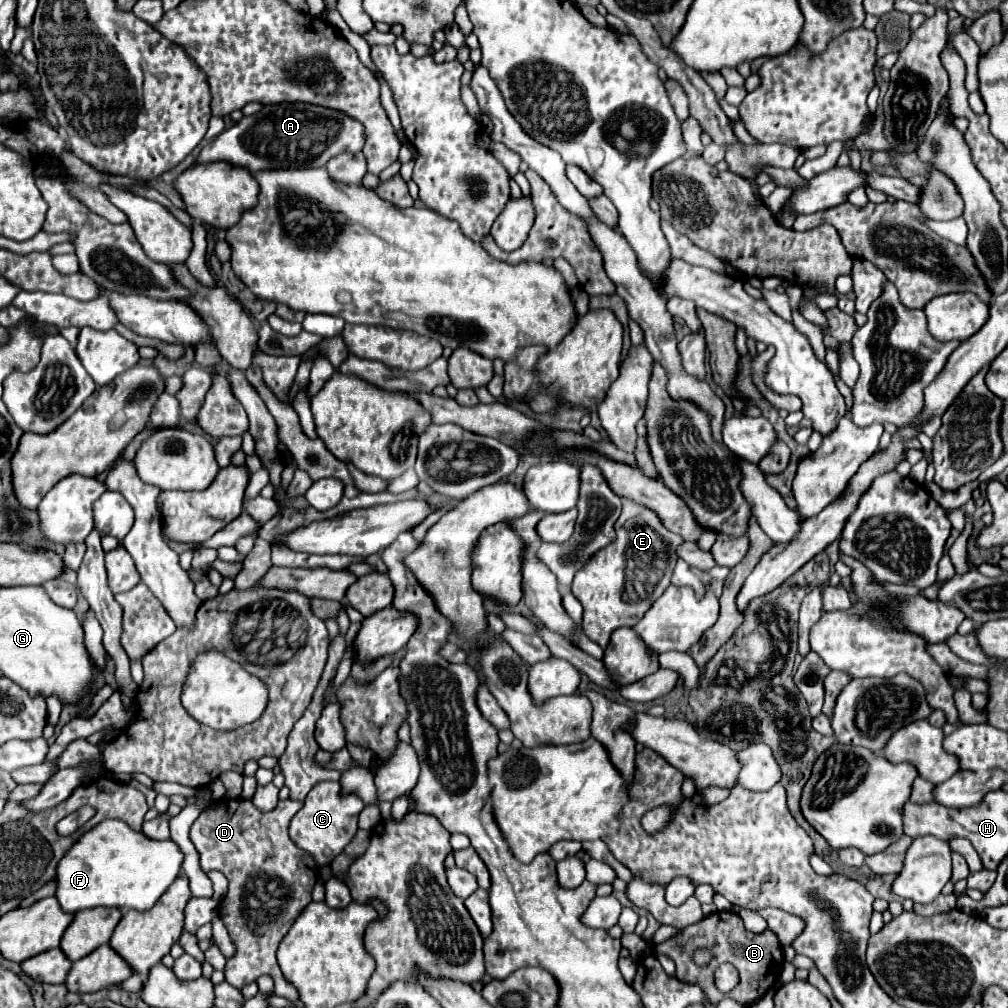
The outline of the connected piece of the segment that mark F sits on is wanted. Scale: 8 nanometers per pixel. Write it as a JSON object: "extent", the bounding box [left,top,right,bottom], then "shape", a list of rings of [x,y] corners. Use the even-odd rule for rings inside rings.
{"extent":[56,819,182,913],"shape":[[[108,819],[86,831],[56,867],[56,899],[66,913],[92,907],[148,911],[180,875],[182,851],[174,841],[152,841],[132,831],[124,821]]]}

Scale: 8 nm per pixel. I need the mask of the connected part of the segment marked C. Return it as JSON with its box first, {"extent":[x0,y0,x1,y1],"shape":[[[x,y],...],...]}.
{"extent":[290,781,364,865],"shape":[[[324,781],[312,787],[304,801],[304,807],[290,821],[290,839],[304,851],[308,851],[318,865],[330,863],[352,841],[358,829],[358,815],[364,807],[358,795],[344,795],[338,781]]]}

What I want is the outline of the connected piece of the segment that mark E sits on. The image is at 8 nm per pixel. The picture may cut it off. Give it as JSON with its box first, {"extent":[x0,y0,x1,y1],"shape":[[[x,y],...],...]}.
{"extent":[572,499,684,649],"shape":[[[622,499],[622,515],[616,521],[616,539],[592,555],[572,581],[572,593],[584,607],[582,629],[592,641],[604,649],[614,629],[632,627],[640,621],[670,585],[680,543],[684,543],[684,539],[668,531],[654,511],[640,507],[640,503],[632,503],[632,499]]]}

